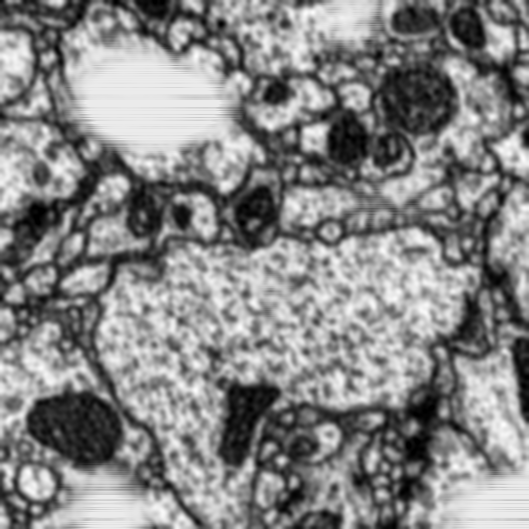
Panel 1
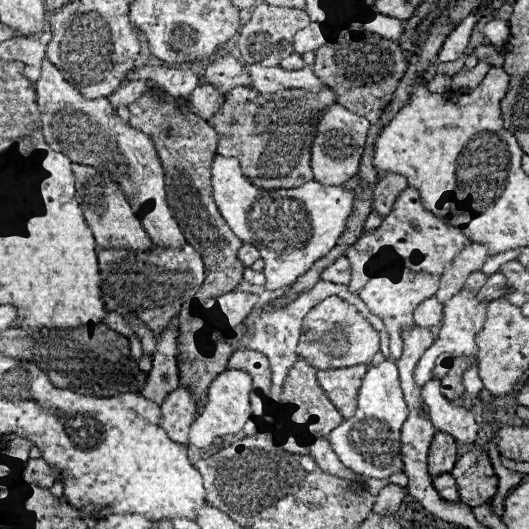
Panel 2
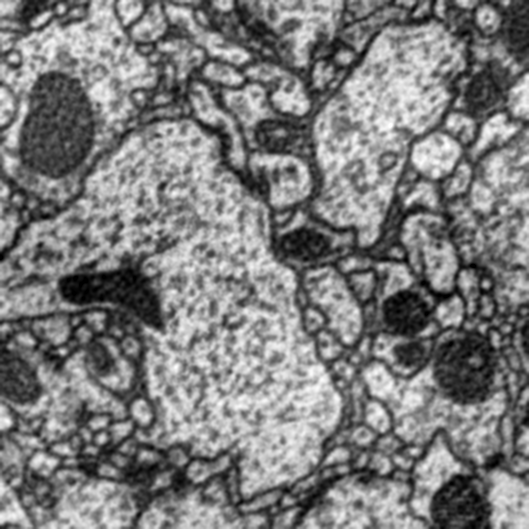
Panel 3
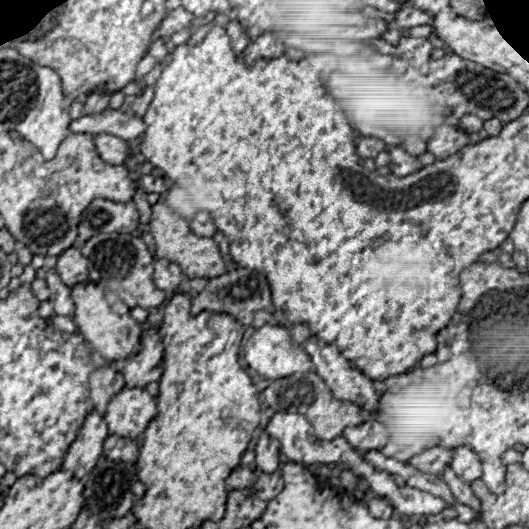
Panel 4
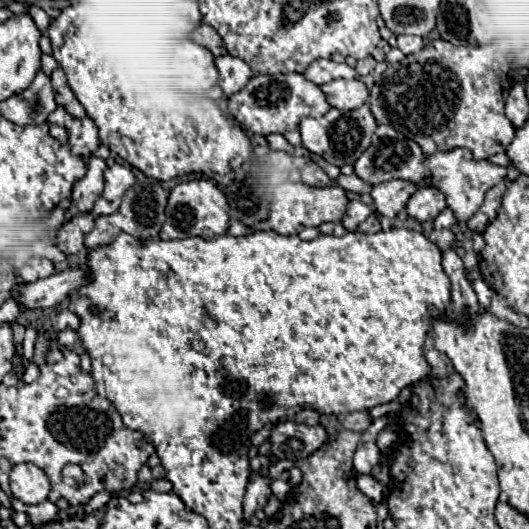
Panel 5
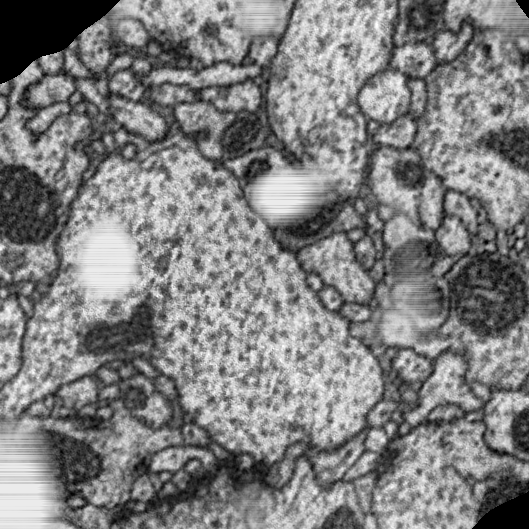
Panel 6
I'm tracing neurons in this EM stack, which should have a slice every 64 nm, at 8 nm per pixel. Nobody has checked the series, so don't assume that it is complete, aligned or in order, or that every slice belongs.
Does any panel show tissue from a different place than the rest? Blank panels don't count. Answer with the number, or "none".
2

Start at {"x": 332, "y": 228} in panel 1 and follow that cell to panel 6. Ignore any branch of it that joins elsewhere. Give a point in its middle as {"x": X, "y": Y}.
{"x": 331, "y": 299}

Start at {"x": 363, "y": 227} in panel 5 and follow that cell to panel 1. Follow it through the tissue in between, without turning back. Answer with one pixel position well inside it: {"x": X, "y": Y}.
{"x": 383, "y": 217}

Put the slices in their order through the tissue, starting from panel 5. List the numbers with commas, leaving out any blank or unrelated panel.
5, 6, 1, 3, 4

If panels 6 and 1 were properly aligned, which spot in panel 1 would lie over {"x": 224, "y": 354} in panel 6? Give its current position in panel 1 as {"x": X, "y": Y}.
{"x": 314, "y": 349}

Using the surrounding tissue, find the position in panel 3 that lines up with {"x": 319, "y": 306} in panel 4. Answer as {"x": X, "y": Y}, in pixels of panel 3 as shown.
{"x": 224, "y": 210}

